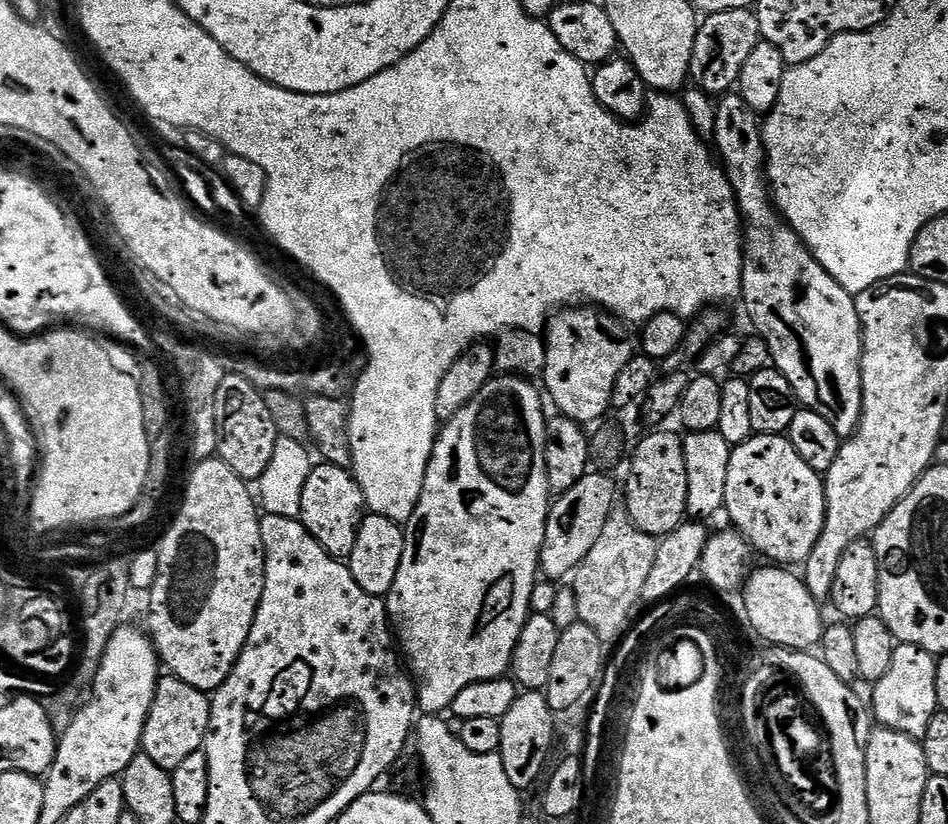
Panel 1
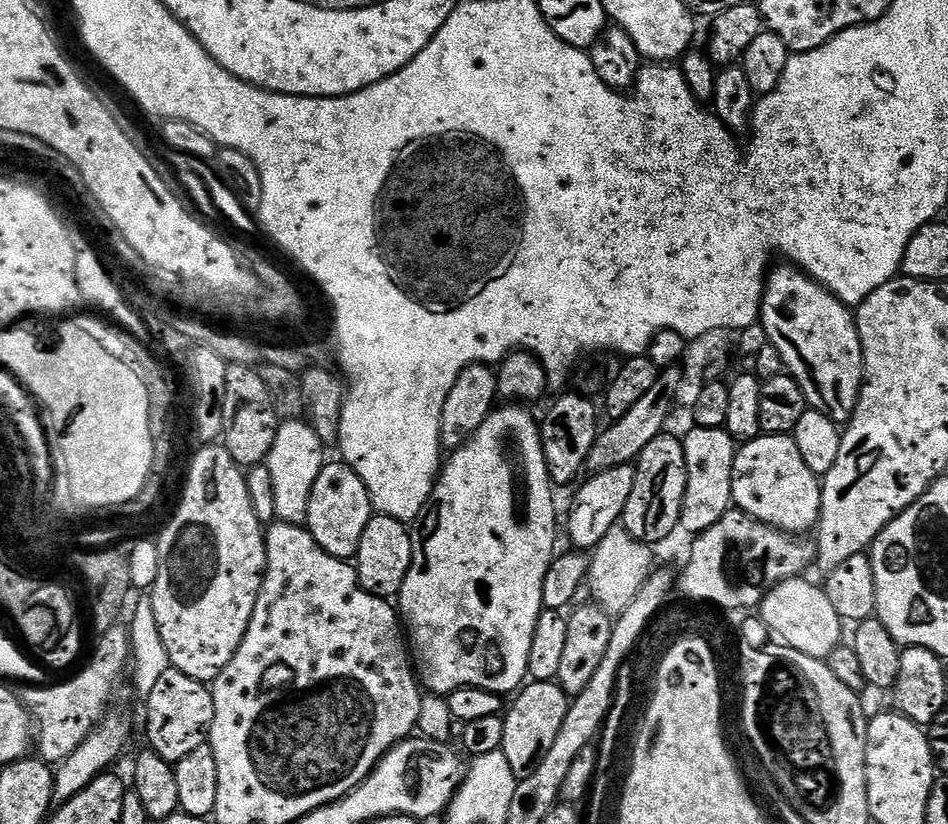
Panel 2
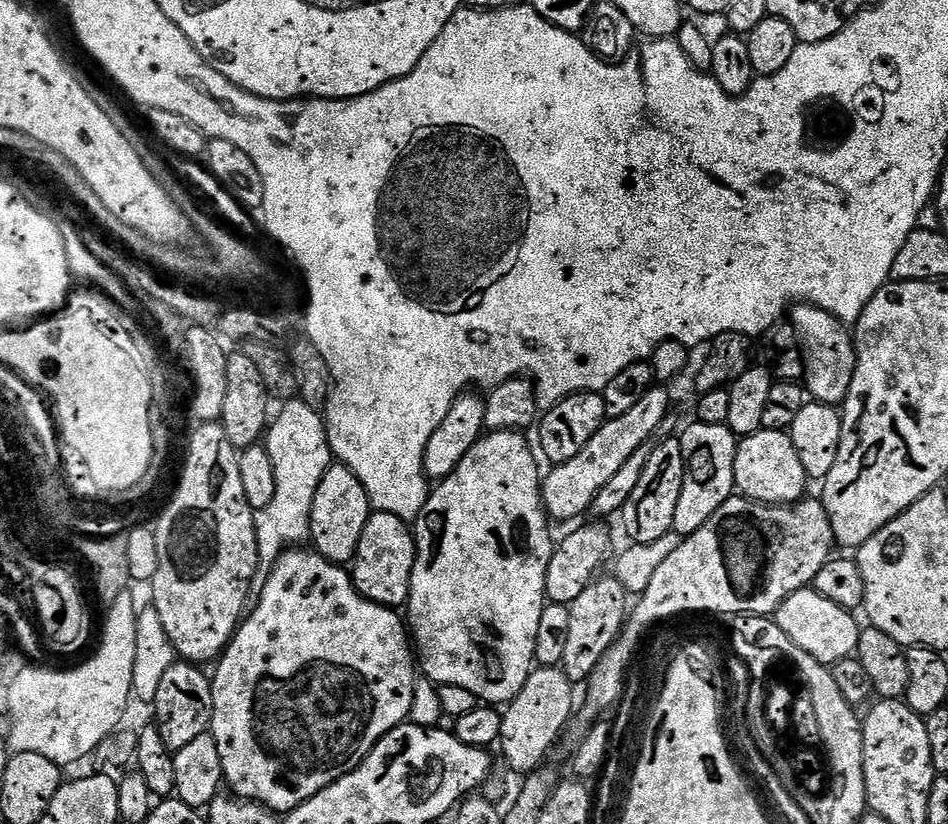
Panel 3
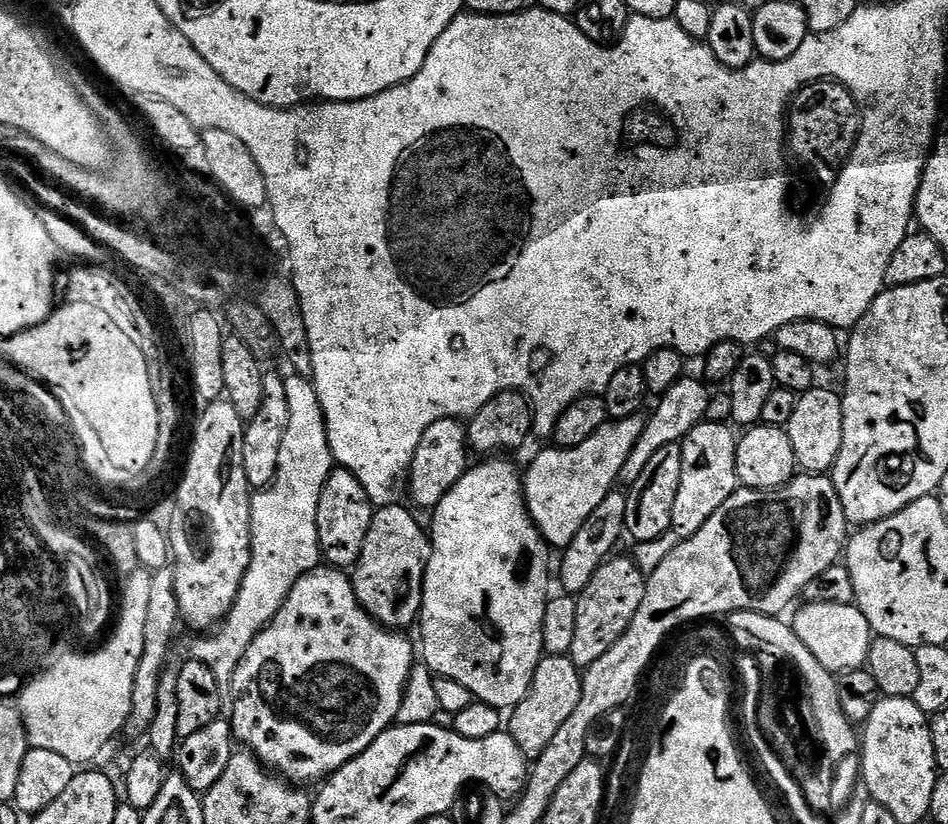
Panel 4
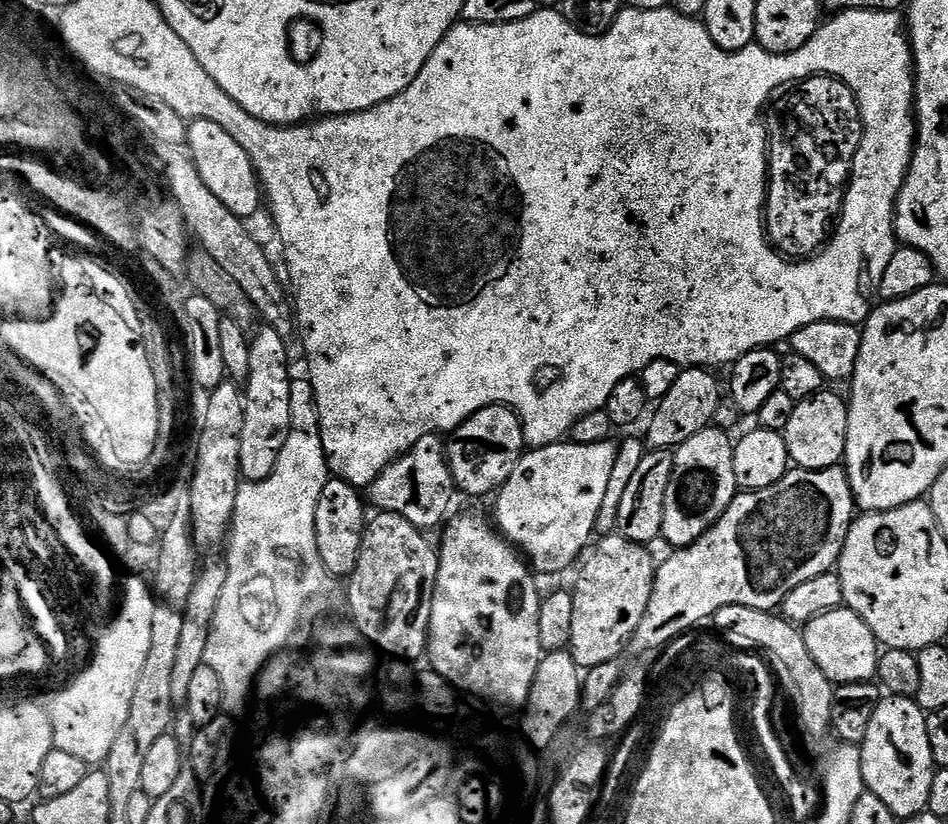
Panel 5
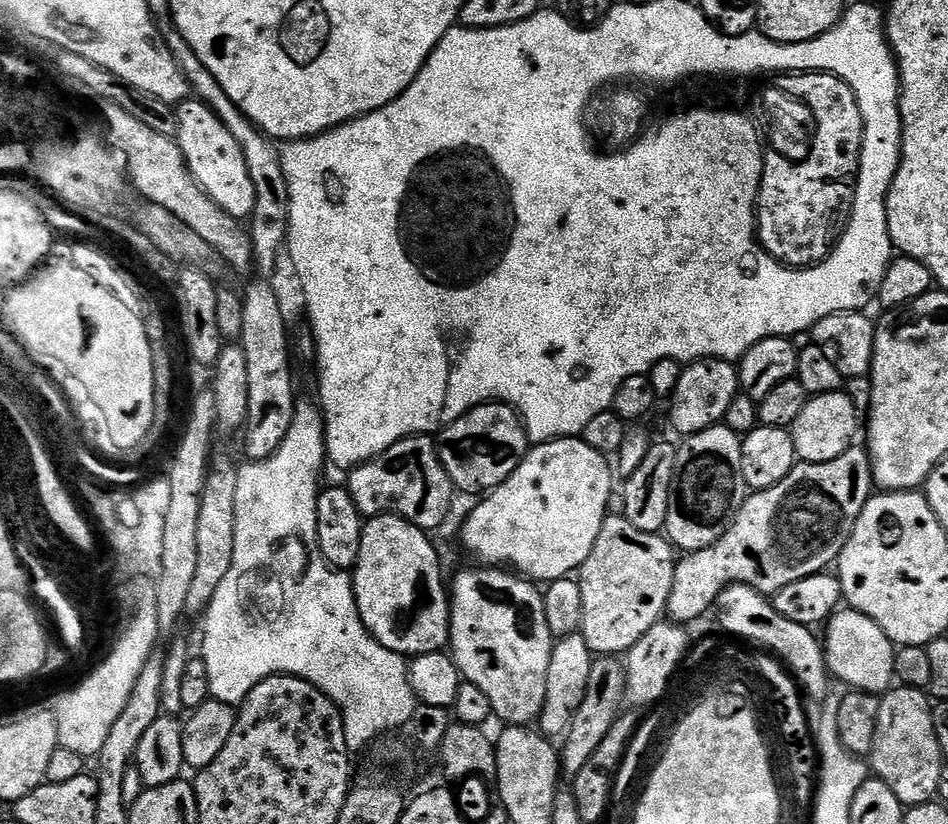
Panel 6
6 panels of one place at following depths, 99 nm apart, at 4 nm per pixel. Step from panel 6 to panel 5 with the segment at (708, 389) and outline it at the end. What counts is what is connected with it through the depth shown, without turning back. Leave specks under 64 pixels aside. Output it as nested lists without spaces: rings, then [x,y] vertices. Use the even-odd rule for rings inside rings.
[[[686,368],[683,369],[670,389],[670,394],[666,394],[655,405],[651,413],[648,424],[648,436],[646,435],[646,444],[649,449],[666,448],[675,450],[679,448],[682,442],[694,438],[703,428],[709,427],[715,421],[716,411],[720,405],[722,389],[716,381],[715,371],[707,368]]]

